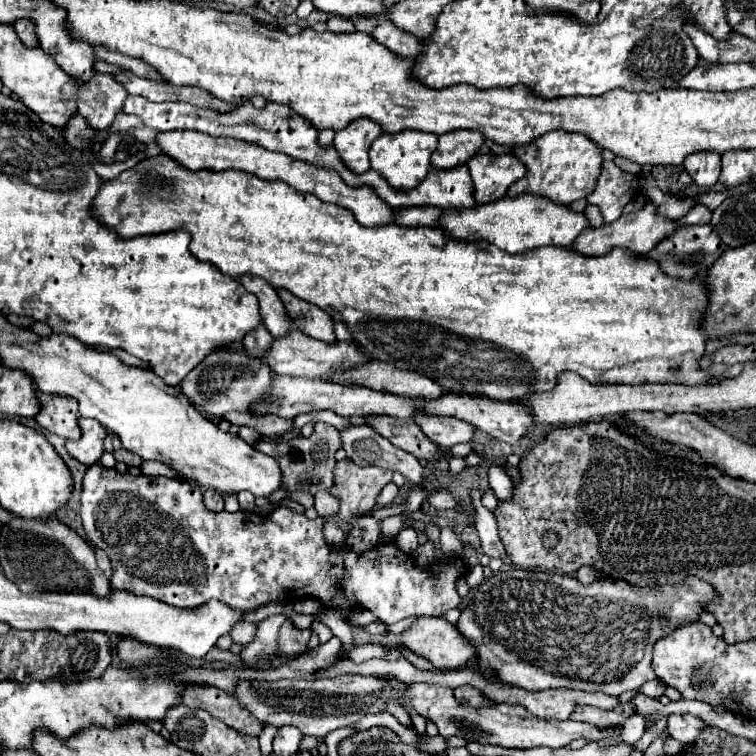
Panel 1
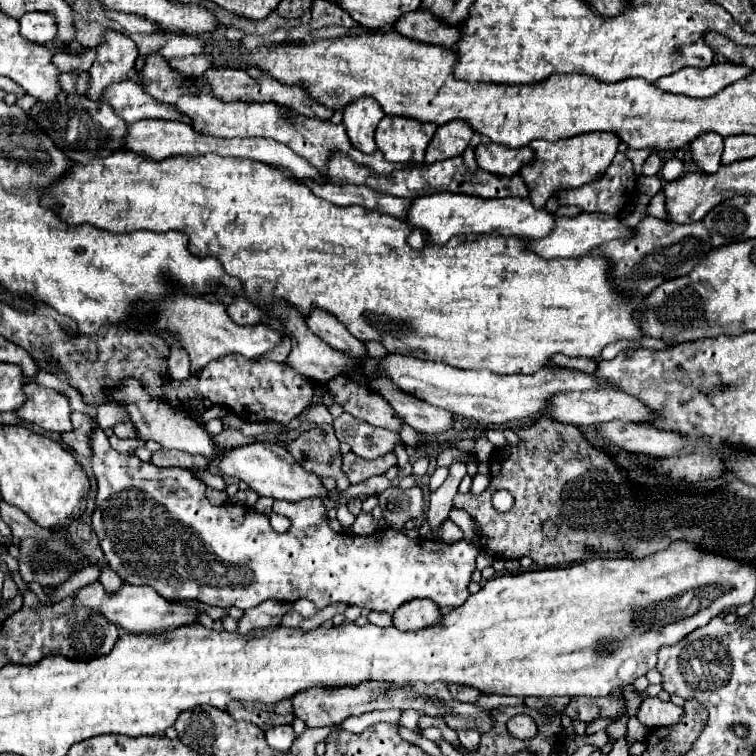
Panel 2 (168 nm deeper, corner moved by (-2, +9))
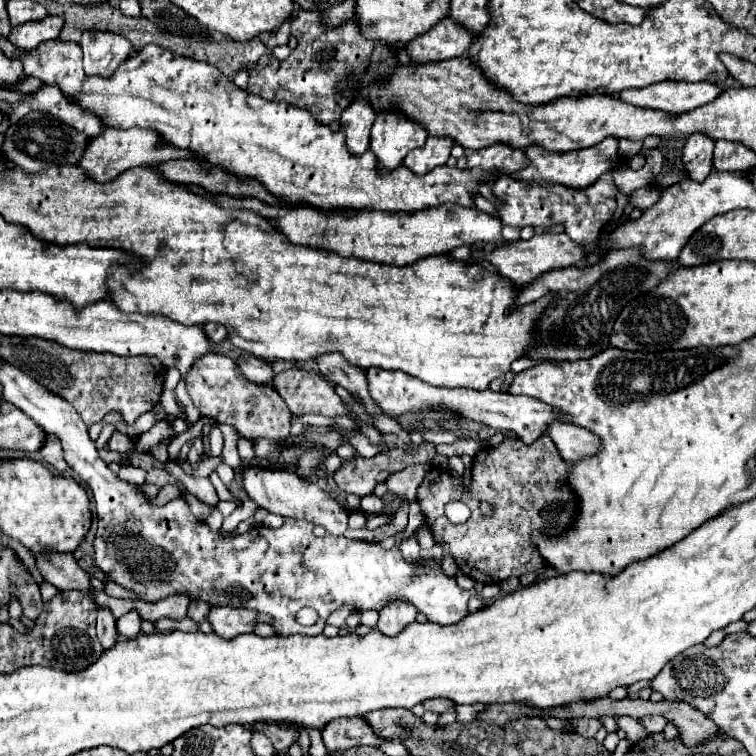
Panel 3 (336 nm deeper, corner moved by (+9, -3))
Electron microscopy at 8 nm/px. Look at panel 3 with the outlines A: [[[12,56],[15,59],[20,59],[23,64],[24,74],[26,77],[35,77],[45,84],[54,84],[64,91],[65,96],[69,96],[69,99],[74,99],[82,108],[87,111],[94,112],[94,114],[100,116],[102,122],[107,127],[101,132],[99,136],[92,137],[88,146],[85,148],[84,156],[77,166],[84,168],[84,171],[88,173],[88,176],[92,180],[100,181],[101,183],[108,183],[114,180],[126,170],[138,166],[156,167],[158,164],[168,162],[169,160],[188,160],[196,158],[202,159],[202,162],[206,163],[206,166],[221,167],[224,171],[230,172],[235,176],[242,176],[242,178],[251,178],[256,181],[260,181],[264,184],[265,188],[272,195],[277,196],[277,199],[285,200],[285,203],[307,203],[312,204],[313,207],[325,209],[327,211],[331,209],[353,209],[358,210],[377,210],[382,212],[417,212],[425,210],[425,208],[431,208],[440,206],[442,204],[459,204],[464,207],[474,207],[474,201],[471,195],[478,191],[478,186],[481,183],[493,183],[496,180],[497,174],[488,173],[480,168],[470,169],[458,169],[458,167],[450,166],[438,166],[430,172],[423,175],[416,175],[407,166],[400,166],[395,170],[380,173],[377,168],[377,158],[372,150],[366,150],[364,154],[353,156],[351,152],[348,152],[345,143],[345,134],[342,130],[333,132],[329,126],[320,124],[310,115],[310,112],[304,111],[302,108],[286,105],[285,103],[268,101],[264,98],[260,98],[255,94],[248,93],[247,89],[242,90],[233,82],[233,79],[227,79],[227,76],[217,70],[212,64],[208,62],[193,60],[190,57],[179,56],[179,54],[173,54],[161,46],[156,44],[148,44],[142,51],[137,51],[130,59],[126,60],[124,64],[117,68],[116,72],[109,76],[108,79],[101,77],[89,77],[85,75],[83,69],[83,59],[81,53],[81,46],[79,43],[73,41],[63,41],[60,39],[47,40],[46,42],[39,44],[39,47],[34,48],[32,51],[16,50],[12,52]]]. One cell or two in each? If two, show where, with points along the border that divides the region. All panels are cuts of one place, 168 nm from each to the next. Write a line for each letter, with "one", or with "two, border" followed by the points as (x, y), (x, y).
A: two, border (107, 127), (149, 127), (155, 130), (171, 146), (188, 150), (194, 156)

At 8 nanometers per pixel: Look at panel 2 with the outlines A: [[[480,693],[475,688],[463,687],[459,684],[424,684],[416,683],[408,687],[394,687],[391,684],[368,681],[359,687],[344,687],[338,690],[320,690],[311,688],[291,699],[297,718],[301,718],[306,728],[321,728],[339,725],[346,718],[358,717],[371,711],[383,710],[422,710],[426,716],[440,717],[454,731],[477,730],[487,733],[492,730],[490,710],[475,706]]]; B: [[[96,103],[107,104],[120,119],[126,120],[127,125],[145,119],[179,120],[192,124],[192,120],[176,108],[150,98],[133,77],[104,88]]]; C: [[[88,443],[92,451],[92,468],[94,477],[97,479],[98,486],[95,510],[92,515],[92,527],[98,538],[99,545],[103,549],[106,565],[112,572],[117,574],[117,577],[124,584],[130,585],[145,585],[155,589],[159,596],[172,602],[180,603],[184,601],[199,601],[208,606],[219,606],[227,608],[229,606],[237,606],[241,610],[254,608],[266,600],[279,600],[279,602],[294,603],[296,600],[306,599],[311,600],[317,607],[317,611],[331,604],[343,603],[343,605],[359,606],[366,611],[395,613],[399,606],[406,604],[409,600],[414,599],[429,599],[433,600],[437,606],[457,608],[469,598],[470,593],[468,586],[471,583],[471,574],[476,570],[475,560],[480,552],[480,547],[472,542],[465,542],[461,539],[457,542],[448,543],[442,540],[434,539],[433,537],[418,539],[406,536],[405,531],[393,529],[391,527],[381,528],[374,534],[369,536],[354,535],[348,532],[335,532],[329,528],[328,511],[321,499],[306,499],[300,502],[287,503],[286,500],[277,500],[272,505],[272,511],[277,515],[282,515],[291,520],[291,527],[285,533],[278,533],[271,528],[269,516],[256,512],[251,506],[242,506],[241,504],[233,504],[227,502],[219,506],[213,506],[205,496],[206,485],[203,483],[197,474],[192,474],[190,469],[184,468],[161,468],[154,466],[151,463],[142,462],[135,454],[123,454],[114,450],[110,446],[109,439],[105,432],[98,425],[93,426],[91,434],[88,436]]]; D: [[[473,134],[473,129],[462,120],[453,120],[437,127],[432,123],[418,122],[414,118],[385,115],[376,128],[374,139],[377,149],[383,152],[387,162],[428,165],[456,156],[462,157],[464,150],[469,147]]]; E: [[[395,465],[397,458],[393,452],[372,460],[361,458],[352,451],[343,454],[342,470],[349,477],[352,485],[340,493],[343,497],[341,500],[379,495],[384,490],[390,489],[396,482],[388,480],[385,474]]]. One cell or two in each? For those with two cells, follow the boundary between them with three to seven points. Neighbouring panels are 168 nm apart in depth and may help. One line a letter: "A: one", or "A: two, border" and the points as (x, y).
A: two, border (448, 685), (447, 691), (453, 698), (460, 702), (473, 703)
B: one
C: one
D: two, border (437, 127), (426, 146), (423, 157), (424, 164)
E: two, border (384, 475), (373, 475), (360, 483), (352, 484)

